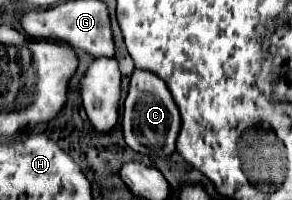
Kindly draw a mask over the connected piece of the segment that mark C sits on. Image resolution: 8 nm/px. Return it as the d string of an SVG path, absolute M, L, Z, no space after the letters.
M134 68L130 76L128 96L122 108L122 132L124 132L126 144L140 154L150 154L150 158L168 156L174 152L178 130L180 130L180 112L164 80L150 70Z

